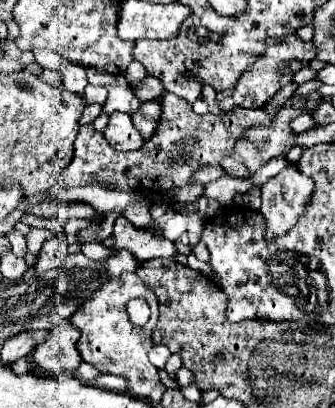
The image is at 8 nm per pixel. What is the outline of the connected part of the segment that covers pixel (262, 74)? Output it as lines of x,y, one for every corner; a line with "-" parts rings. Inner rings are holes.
296,34
286,36
286,40
268,40
268,48
264,50
260,66
248,66
244,70
244,76
240,76
240,80
236,82
236,88
234,88
234,94
232,94
236,106
264,108
264,104
268,104
272,100
272,96
286,82
290,82
300,68
308,66
314,58
316,58
316,44
304,42

